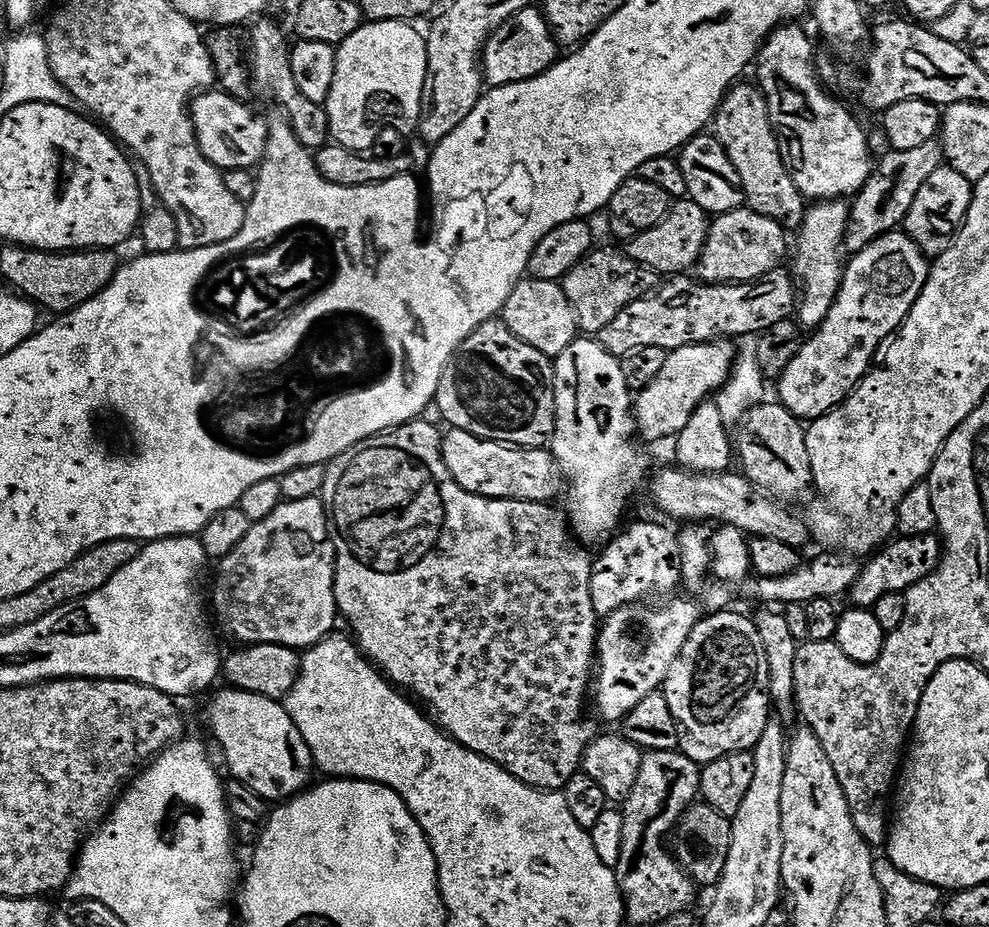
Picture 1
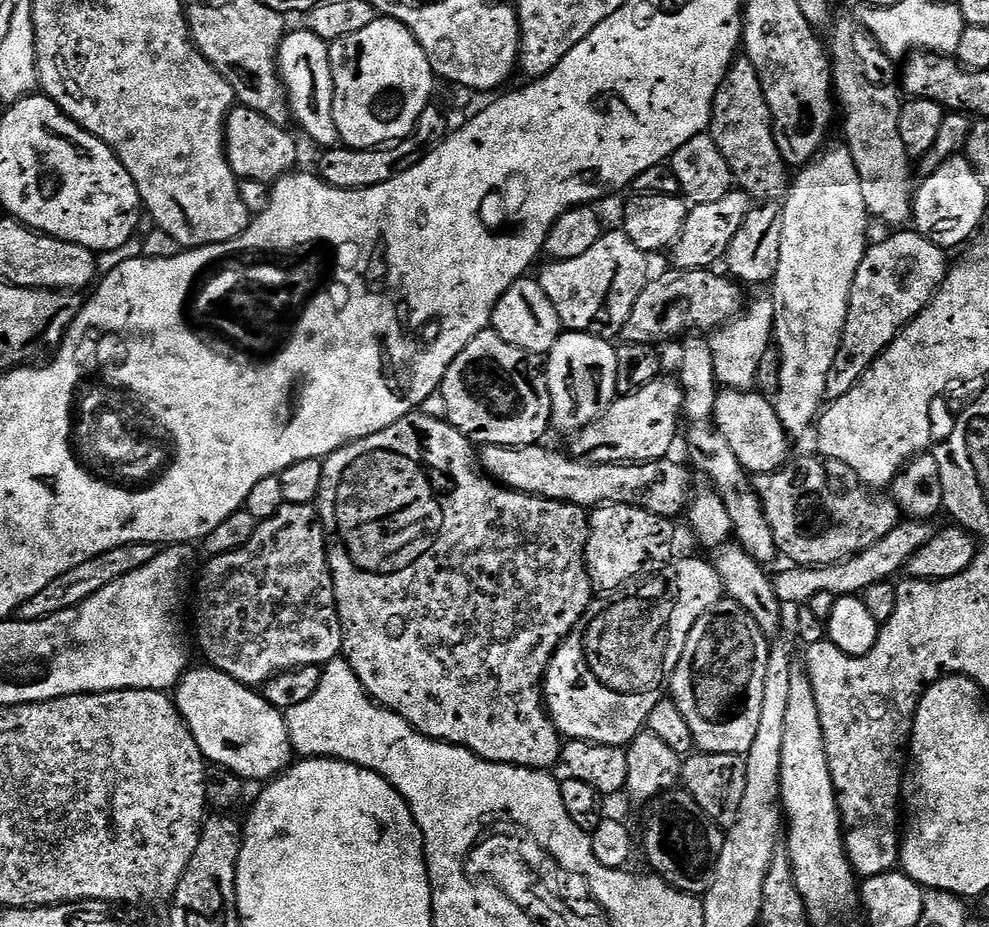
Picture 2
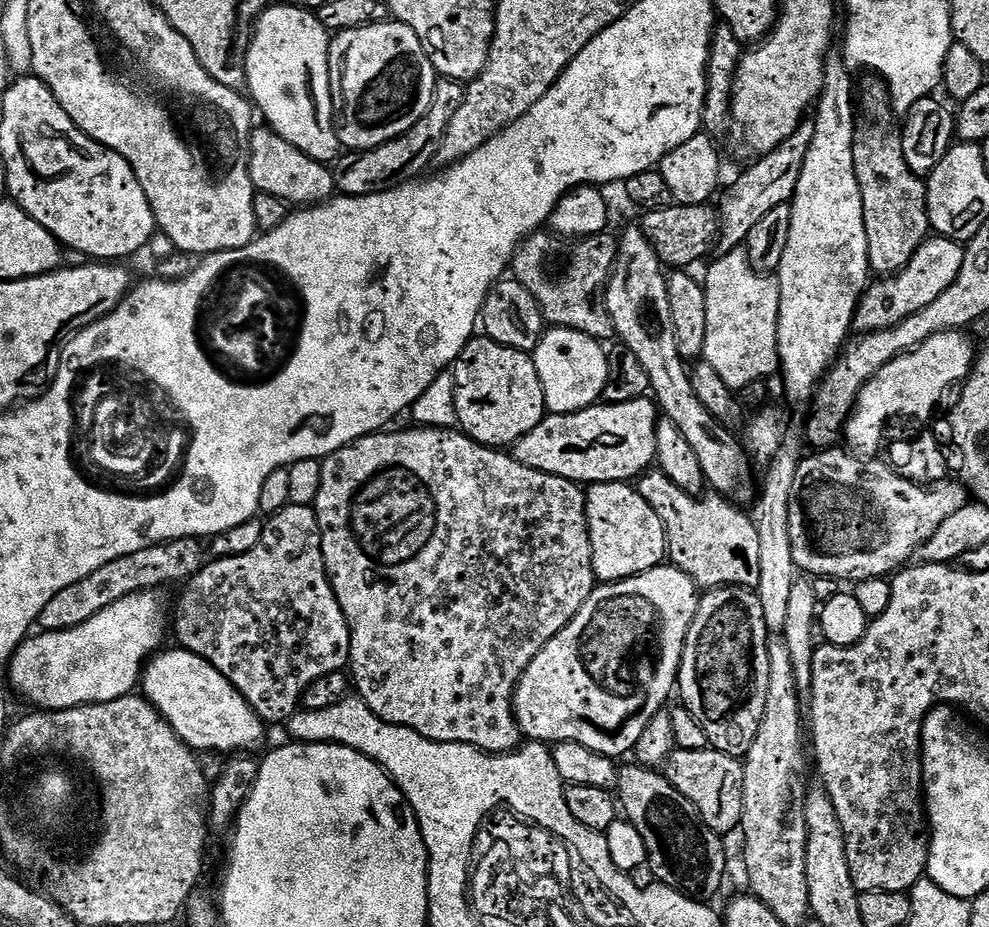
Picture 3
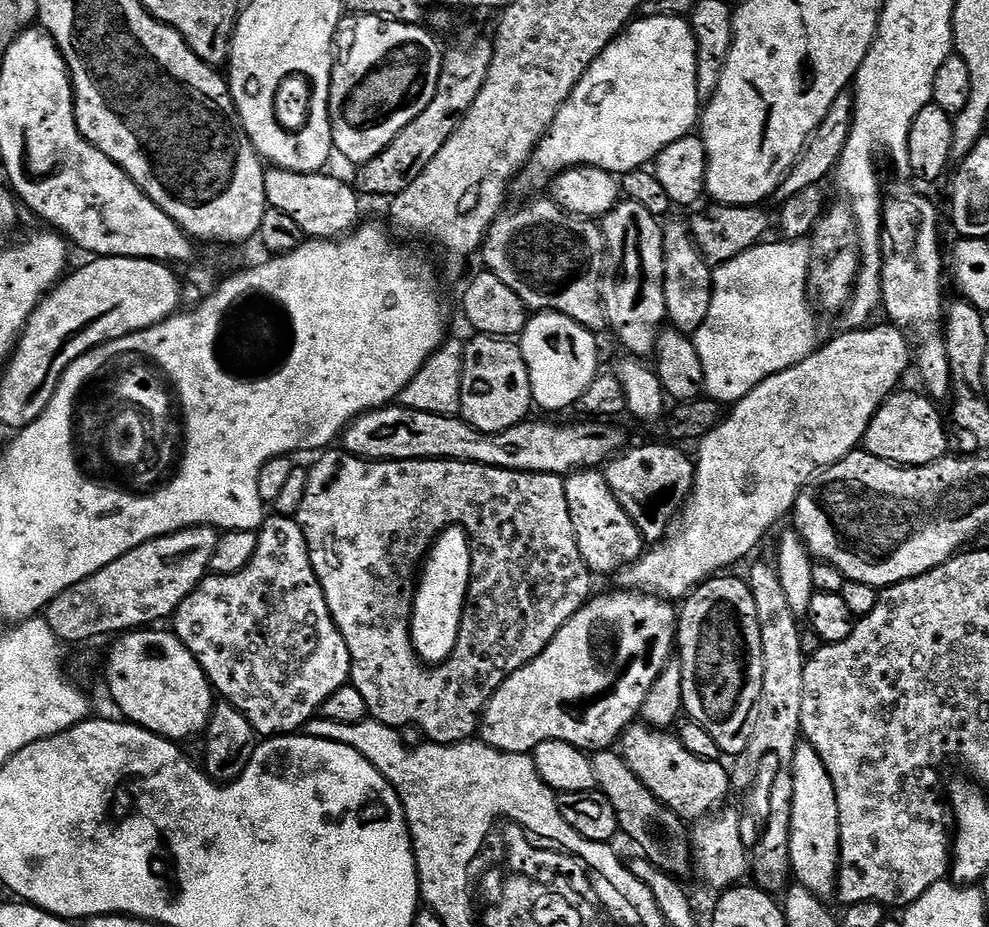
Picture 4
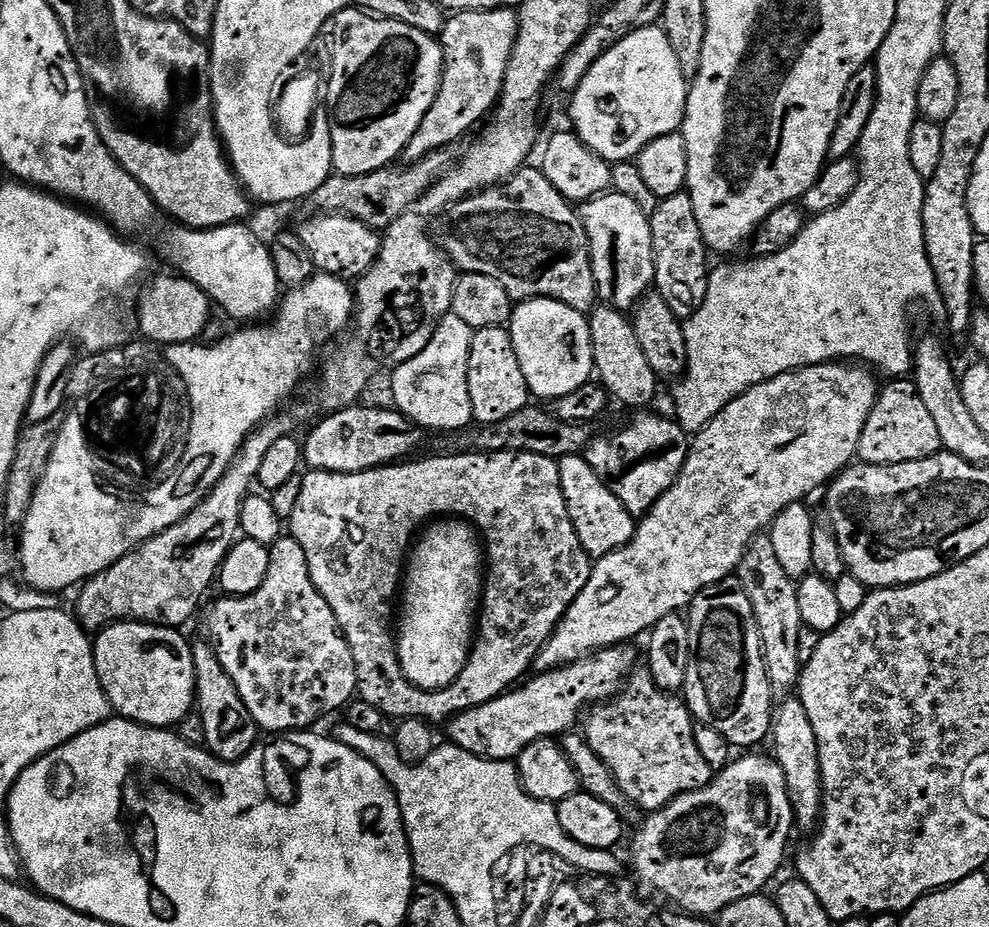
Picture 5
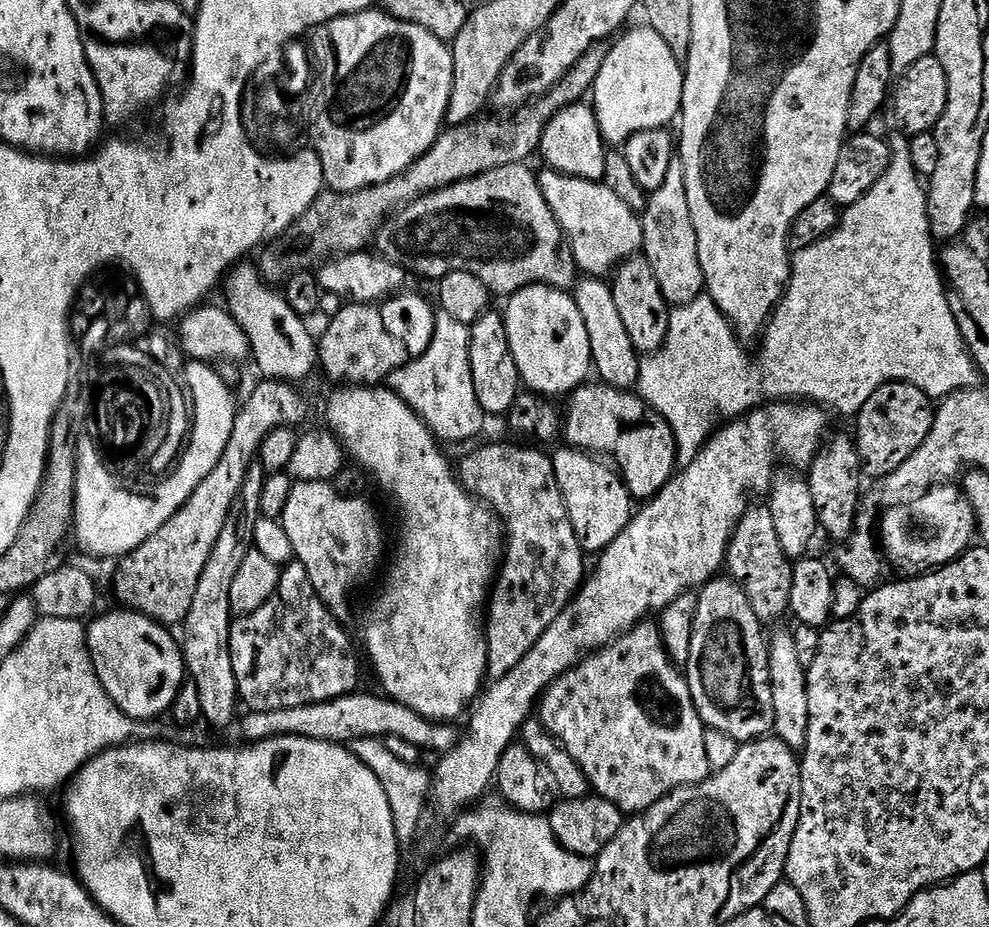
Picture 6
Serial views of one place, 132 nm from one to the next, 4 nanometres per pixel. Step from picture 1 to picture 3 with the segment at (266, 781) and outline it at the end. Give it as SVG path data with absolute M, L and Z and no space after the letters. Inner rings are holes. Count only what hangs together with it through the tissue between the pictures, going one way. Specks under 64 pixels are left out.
M173 648L173 652L161 651L147 661L142 695L165 716L184 743L193 750L221 754L240 754L262 743L266 725L239 690L198 654Z

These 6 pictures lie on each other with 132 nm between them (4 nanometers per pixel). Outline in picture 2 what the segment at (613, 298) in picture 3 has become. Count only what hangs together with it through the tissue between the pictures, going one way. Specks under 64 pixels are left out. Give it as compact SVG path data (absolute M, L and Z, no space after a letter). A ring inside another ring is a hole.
M707 423L692 424L688 432L688 456L701 468L708 472L708 476L713 480L714 490L723 498L727 513L730 514L730 522L734 529L735 543L740 545L754 562L765 566L771 566L778 560L778 549L774 542L774 530L766 522L764 517L764 507L757 495L750 474L740 463L738 458L734 458L734 450L726 442L726 438L717 432L715 427Z

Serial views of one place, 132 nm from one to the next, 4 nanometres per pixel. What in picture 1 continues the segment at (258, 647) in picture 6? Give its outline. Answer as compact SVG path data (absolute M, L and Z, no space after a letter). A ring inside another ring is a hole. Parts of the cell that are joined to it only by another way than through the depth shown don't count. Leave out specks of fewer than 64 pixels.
M320 496L285 500L270 514L270 518L253 523L250 534L231 554L219 561L216 585L210 592L210 608L214 620L220 623L241 645L277 644L297 650L313 648L328 636L338 621L334 578L336 577L336 551L332 545L332 533L328 512Z

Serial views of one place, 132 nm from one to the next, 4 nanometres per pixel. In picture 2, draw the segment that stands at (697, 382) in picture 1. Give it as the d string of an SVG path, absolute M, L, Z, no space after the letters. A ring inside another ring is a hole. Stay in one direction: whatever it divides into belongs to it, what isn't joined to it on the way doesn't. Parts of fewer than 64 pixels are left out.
M661 375L660 379L642 386L629 396L612 401L603 416L594 424L587 424L571 437L570 456L585 464L644 464L648 460L663 460L672 448L676 427L682 421L684 392L679 379Z

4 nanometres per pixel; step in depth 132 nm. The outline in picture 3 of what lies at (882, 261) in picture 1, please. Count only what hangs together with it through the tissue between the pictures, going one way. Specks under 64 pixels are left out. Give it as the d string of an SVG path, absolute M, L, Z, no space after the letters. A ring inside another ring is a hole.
M933 235L925 240L901 272L877 279L864 289L860 305L856 307L855 331L860 334L881 332L930 306L930 302L934 302L934 298L938 298L958 278L964 254L965 249L957 241L947 240L945 236Z

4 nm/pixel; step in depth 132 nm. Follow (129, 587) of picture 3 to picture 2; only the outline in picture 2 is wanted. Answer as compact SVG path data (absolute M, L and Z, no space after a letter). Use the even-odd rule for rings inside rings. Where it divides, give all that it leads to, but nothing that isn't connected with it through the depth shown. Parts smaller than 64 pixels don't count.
M127 544L118 546L114 550L106 550L94 558L82 562L82 566L74 566L74 570L54 578L54 582L50 582L50 586L45 586L42 590L38 590L38 594L34 594L34 598L22 602L18 609L19 619L21 621L44 620L47 616L64 612L67 608L76 608L82 602L86 602L86 598L97 594L115 579L122 578L123 575L146 566L157 553L158 548L154 544Z

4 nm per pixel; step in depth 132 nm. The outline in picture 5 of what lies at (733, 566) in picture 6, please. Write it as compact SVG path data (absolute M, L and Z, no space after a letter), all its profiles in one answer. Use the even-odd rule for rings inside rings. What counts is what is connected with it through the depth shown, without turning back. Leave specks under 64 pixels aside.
M767 534L757 536L749 544L738 569L738 579L750 598L756 625L760 628L760 645L764 647L764 665L768 681L772 683L772 699L783 702L793 695L800 683L798 634L804 623L802 614L798 614L797 581L792 580L778 562L774 542L770 542Z

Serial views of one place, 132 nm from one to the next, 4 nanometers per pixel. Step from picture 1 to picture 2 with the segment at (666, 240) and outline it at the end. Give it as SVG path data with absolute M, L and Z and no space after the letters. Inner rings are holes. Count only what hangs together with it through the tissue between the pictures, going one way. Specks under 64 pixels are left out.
M733 190L726 194L726 198L718 198L718 202L702 202L692 204L688 209L686 226L682 226L682 234L672 243L673 269L681 272L702 272L715 269L725 254L730 250L730 242L734 242L734 234L742 230L742 222L752 213L753 201L745 192Z

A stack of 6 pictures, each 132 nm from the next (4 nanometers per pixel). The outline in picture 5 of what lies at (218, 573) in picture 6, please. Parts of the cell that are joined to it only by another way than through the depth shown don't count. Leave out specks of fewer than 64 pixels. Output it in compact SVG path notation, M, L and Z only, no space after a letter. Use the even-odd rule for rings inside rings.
M207 642L192 644L194 658L194 678L196 679L195 711L200 713L202 726L206 726L204 748L227 764L241 760L254 745L258 743L258 729L250 710L246 710L244 700L238 694L238 686L222 670L222 662L214 654L212 645Z

